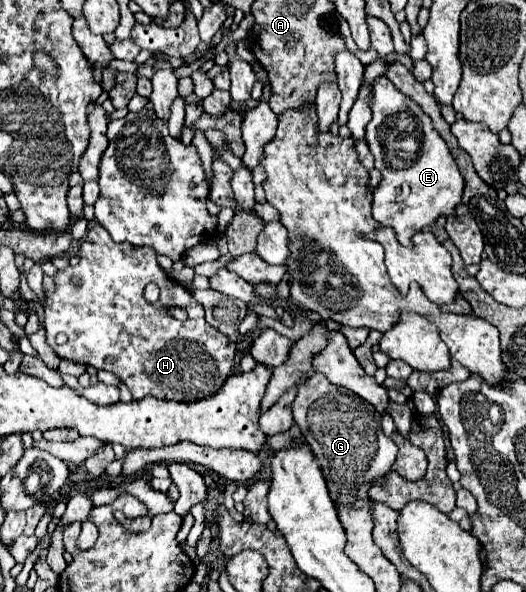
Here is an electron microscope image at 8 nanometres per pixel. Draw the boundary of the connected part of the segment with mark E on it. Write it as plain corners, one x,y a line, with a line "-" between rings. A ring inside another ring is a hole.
386,76
374,82
372,112
374,116
366,126
366,144
370,146
376,168
382,174
380,184
374,190
372,216
382,226
394,228
400,242
404,246
410,246
416,232
432,226
440,216
452,216
456,212
456,206
462,202
464,194
464,176
460,174
446,142
434,130
432,120
414,100
406,98
400,90
396,90
396,86
386,80
-
406,136
414,136
418,140
418,152
414,152
418,156
414,156
408,166
398,170
390,164
390,160
394,156
402,156
406,160
406,154
400,154
402,148
398,148
398,142

